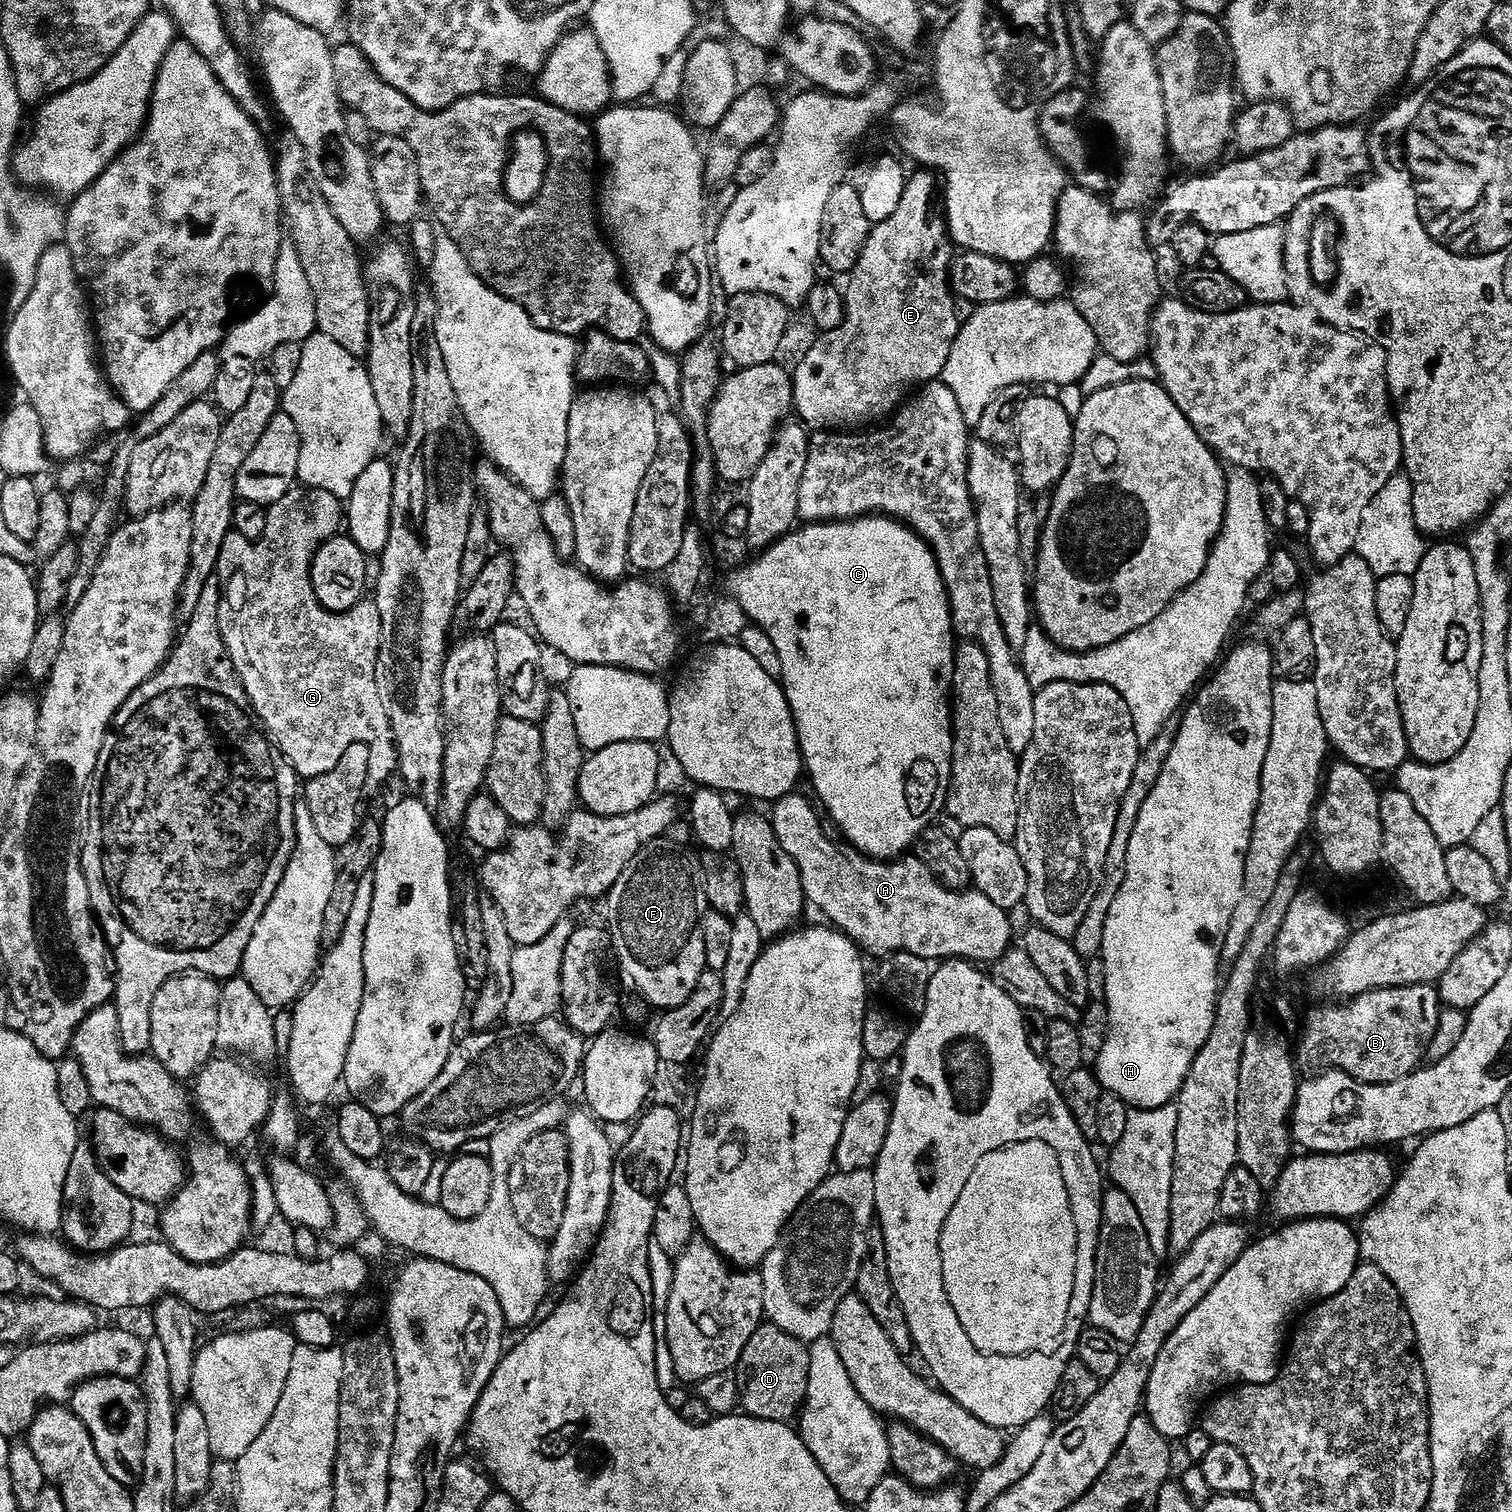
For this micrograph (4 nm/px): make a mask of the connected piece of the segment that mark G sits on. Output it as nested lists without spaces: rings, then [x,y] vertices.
[[[294,486],[285,496],[278,498],[278,502],[274,502],[268,508],[266,534],[264,537],[261,540],[254,541],[233,530],[226,538],[226,542],[222,542],[222,554],[218,558],[218,566],[216,567],[218,579],[222,585],[218,622],[220,623],[220,633],[224,639],[228,656],[232,660],[234,670],[239,674],[240,680],[244,684],[244,689],[250,698],[252,708],[256,711],[256,720],[263,725],[267,735],[274,741],[275,747],[284,755],[285,760],[292,765],[297,777],[303,778],[305,781],[318,778],[322,774],[330,774],[330,770],[334,770],[334,766],[338,766],[338,762],[342,762],[342,754],[346,754],[346,750],[350,750],[350,746],[358,746],[359,744],[375,745],[375,740],[380,740],[383,736],[387,737],[390,732],[388,711],[384,705],[384,696],[380,692],[378,679],[380,635],[382,634],[378,606],[374,602],[369,603],[368,612],[360,612],[361,610],[327,612],[318,602],[312,585],[312,563],[316,557],[317,550],[325,542],[336,537],[341,531],[345,520],[346,508],[337,496],[326,494],[326,490]]]

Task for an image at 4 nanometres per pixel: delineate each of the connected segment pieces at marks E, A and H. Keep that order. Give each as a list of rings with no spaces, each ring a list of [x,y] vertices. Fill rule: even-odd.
[[[916,170],[908,177],[908,185],[902,194],[902,202],[898,210],[894,210],[891,218],[886,222],[875,225],[868,236],[866,246],[854,266],[854,270],[847,277],[848,288],[844,292],[846,318],[842,326],[833,332],[817,335],[817,340],[808,348],[808,353],[800,360],[800,365],[792,372],[792,402],[797,417],[812,430],[864,430],[869,426],[879,425],[887,421],[909,399],[913,390],[921,386],[939,381],[944,374],[946,358],[950,358],[950,350],[960,333],[961,317],[956,317],[957,297],[954,295],[950,283],[950,269],[954,259],[954,245],[948,234],[948,221],[941,205],[938,203],[938,180],[931,171]]]
[[[800,795],[784,796],[775,801],[773,808],[776,809],[770,812],[774,834],[778,834],[782,850],[786,850],[786,854],[790,854],[790,858],[794,858],[798,866],[805,901],[811,907],[813,904],[828,919],[825,921],[845,932],[865,953],[873,952],[876,958],[883,958],[894,952],[909,952],[933,962],[959,958],[980,966],[995,965],[997,960],[1003,960],[1009,955],[1014,941],[1006,909],[994,906],[990,898],[975,890],[954,892],[951,888],[942,886],[919,858],[900,858],[895,862],[885,862],[874,860],[851,846],[839,848],[824,833],[824,828],[820,825],[821,813],[816,813],[811,802]]]
[[[1244,644],[1241,648],[1234,649],[1228,658],[1226,656],[1223,664],[1220,673],[1218,670],[1211,677],[1212,684],[1205,683],[1199,689],[1191,701],[1192,709],[1190,709],[1190,704],[1187,711],[1183,713],[1185,716],[1180,724],[1180,733],[1178,731],[1175,733],[1170,758],[1166,758],[1166,766],[1162,766],[1162,778],[1158,778],[1158,786],[1154,786],[1150,798],[1146,800],[1140,811],[1138,826],[1134,826],[1134,834],[1130,838],[1130,850],[1126,854],[1126,878],[1106,918],[1106,938],[1102,942],[1106,990],[1102,996],[1105,1001],[1108,1000],[1108,1020],[1112,1023],[1112,1029],[1109,1030],[1108,1037],[1100,1048],[1100,1057],[1096,1060],[1094,1071],[1100,1080],[1100,1087],[1105,1092],[1113,1092],[1133,1109],[1160,1108],[1164,1104],[1172,1104],[1180,1094],[1184,1080],[1190,1074],[1191,1066],[1198,1058],[1199,1052],[1207,1045],[1210,1032],[1214,1030],[1216,1005],[1219,1002],[1222,987],[1220,966],[1222,967],[1223,944],[1226,942],[1227,931],[1230,930],[1234,908],[1238,905],[1243,892],[1243,878],[1246,874],[1247,854],[1251,848],[1252,828],[1255,826],[1256,811],[1259,809],[1263,763],[1266,762],[1267,750],[1270,749],[1271,730],[1274,726],[1274,698],[1272,697],[1274,652],[1269,645],[1267,648],[1264,644]]]

